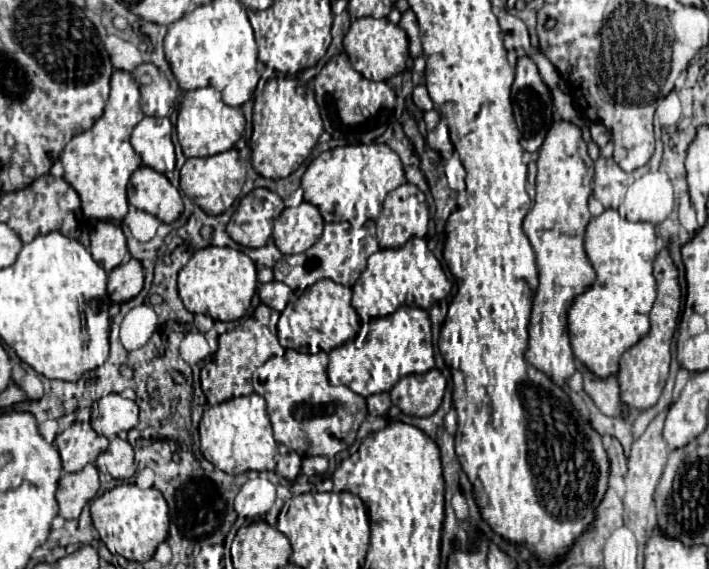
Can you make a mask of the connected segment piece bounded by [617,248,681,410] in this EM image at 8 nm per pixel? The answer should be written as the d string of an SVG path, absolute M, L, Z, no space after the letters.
M665 248L659 252L655 260L653 276L657 280L657 300L649 312L651 330L645 338L641 338L633 348L629 348L621 356L619 372L617 372L617 380L621 386L621 402L637 410L647 410L655 406L665 388L665 382L669 376L669 362L671 362L671 338L673 338L679 308L681 308L681 290L679 290L679 280L677 280L679 274Z

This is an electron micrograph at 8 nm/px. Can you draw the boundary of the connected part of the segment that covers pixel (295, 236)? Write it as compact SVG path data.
M301 202L297 208L285 208L273 224L273 240L283 254L309 250L319 240L321 232L323 218L309 202Z

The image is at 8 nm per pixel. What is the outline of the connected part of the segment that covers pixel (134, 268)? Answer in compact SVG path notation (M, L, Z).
M133 258L129 262L117 266L109 274L107 292L109 292L113 304L123 304L123 302L133 300L141 292L141 288L143 288L143 268Z

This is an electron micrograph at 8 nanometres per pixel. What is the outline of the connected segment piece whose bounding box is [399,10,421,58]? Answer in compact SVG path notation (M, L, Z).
M413 10L403 12L399 26L407 32L407 38L409 38L409 52L411 52L411 56L417 58L417 56L421 54L421 32L419 32L419 24L417 24L417 18L415 18Z

